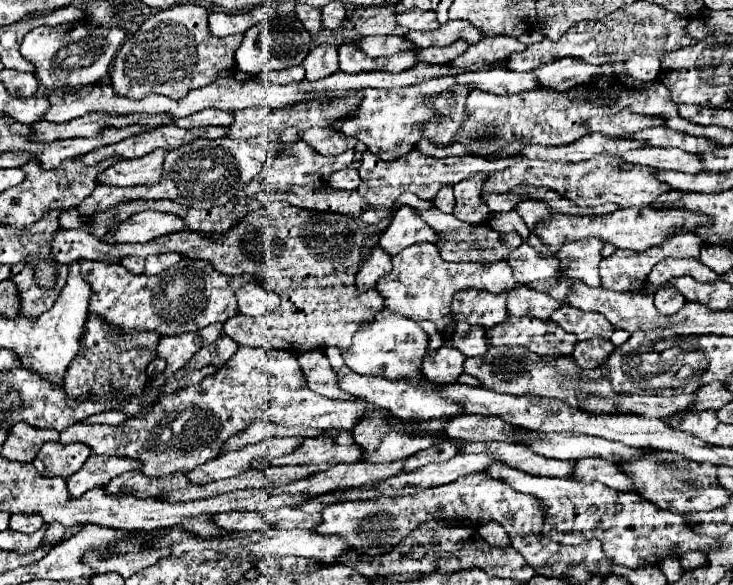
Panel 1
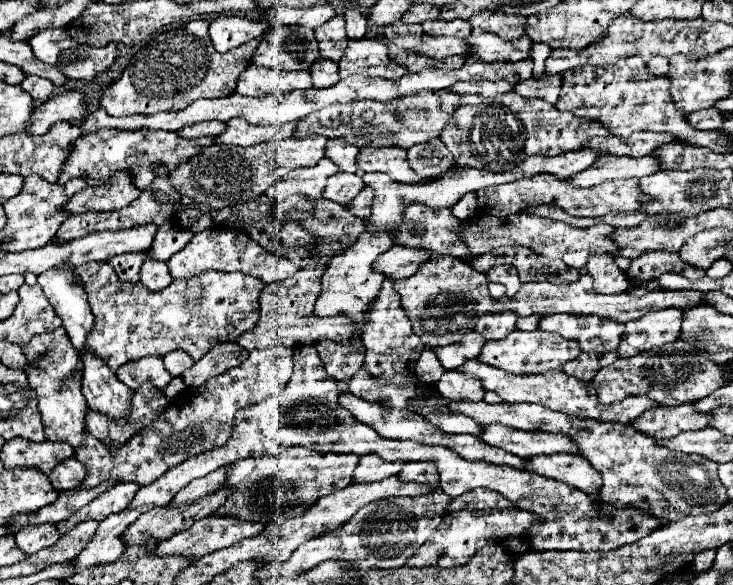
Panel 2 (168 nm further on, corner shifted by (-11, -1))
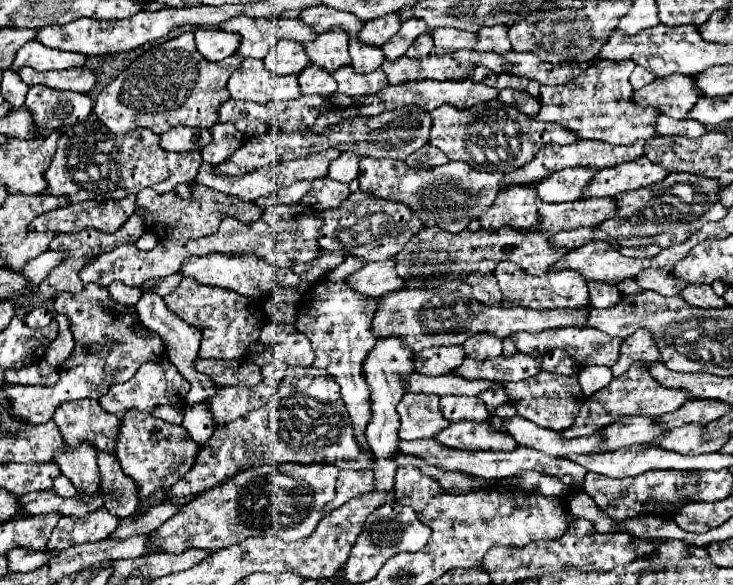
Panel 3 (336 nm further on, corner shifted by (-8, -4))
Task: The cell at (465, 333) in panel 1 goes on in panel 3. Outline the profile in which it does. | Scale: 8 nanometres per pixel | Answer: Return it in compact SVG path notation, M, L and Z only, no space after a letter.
M430 347L414 355L414 371L422 375L448 375L462 361L462 347Z

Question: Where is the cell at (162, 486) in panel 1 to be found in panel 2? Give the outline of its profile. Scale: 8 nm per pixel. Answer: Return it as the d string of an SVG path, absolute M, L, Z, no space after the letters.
M135 482L115 484L115 488L103 492L101 496L97 496L93 502L89 502L79 512L75 512L75 516L69 516L67 520L59 522L57 524L59 534L69 532L79 522L85 522L85 520L103 520L103 518L107 518L113 512L121 512L123 508L127 508L127 504L131 502L131 498L135 496L137 490L139 490L139 484L135 484Z

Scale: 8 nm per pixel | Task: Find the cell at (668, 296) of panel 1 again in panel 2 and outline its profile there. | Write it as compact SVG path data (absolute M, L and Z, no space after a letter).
M679 308L649 312L641 320L627 322L619 344L619 356L635 356L639 352L675 340L681 332L681 322L683 322L683 310Z

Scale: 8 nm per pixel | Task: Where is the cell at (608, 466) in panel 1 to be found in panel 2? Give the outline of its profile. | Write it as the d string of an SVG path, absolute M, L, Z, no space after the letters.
M537 456L527 460L527 468L547 478L561 480L573 488L597 496L603 488L601 472L597 472L591 462L583 456Z

